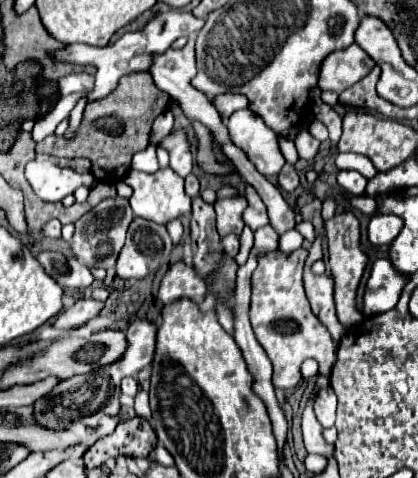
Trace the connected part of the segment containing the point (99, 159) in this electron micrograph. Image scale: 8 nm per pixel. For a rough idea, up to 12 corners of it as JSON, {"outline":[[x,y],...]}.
{"outline":[[149,72],[127,74],[85,108],[75,140],[51,134],[37,154],[87,158],[115,184],[147,148],[173,98]]}

